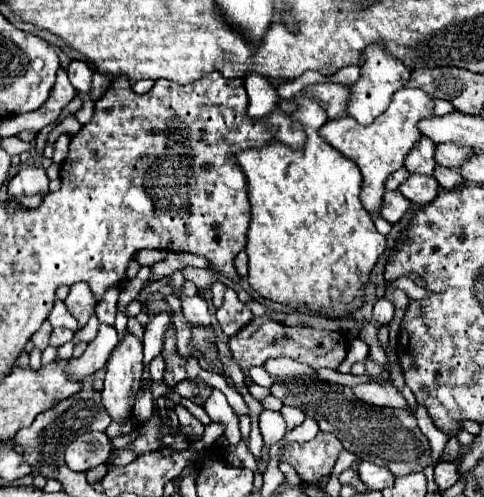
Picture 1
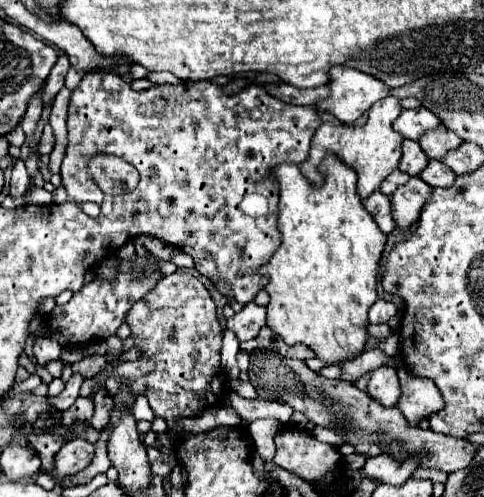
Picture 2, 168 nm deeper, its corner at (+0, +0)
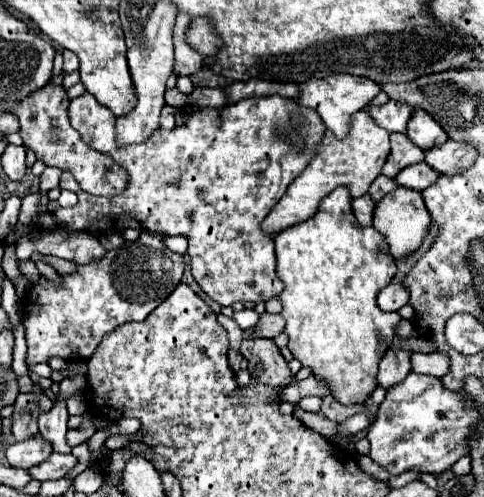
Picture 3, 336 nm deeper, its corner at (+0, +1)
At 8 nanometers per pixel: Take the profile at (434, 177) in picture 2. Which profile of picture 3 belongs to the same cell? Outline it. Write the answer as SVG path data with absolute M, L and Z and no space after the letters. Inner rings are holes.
M417 163L413 167L407 167L403 169L395 181L399 187L405 187L405 189L417 189L417 191L423 191L425 187L429 187L433 181L437 181L437 171L429 169L429 165L425 163Z

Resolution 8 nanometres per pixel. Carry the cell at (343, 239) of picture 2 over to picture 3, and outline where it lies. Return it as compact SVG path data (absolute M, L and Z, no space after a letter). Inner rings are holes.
M337 187L335 191L331 191L319 205L319 213L315 217L311 217L309 221L303 221L299 225L293 225L291 229L285 229L281 231L277 237L275 237L275 253L277 253L277 275L281 277L281 281L285 283L285 291L281 293L281 303L283 303L283 311L281 315L285 317L287 321L287 327L285 327L285 333L289 335L289 349L293 353L293 357L297 361L301 361L303 367L309 367L313 371L313 377L317 381L325 381L331 389L331 395L335 397L335 401L339 401L341 405L349 407L349 405L357 405L357 403L365 403L373 389L377 387L377 365L381 361L381 357L387 353L389 349L389 341L393 339L393 327L401 321L399 313L385 313L379 309L377 305L377 293L387 287L391 283L391 279L395 277L397 273L397 267L395 267L395 261L391 259L391 255L387 253L387 245L383 241L381 235L377 235L375 227L359 227L357 219L353 217L353 211L351 211L351 197L349 197L349 191L345 187Z

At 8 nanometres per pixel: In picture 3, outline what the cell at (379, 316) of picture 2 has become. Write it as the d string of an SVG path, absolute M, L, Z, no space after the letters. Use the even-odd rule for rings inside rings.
M391 283L379 293L377 301L383 311L399 311L409 303L409 291L401 283Z

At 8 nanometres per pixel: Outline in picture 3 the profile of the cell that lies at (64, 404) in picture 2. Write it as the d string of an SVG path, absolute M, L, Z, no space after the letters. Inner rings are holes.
M57 397L57 403L51 411L45 411L39 415L39 433L51 441L55 453L71 453L71 447L67 445L65 433L67 433L67 407L61 397Z

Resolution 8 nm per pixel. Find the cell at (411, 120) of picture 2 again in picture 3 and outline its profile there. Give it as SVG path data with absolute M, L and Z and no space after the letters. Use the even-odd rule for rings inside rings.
M387 101L385 105L367 105L365 111L373 117L373 121L387 129L389 133L397 131L397 133L405 133L407 129L407 121L411 117L413 107L409 107L407 103L399 103L399 101Z

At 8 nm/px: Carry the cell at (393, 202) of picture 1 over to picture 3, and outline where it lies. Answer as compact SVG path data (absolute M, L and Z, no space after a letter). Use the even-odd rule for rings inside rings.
M363 195L363 197L359 197L359 199L353 199L351 207L353 207L353 215L357 217L357 221L359 221L361 225L371 225L375 203L371 201L369 195Z

